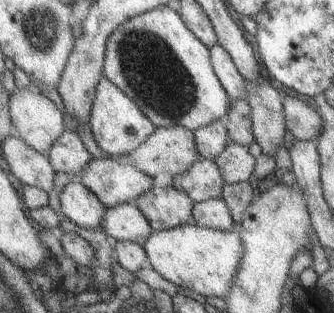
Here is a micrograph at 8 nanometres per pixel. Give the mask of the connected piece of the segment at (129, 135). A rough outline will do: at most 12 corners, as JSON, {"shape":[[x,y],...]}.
{"shape":[[105,76],[88,127],[109,157],[139,147],[156,130]]}

